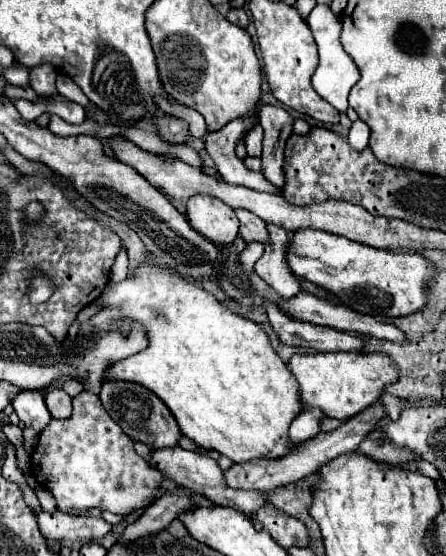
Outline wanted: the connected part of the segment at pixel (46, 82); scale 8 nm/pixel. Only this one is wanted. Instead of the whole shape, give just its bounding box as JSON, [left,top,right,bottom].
[31,65,59,99]

